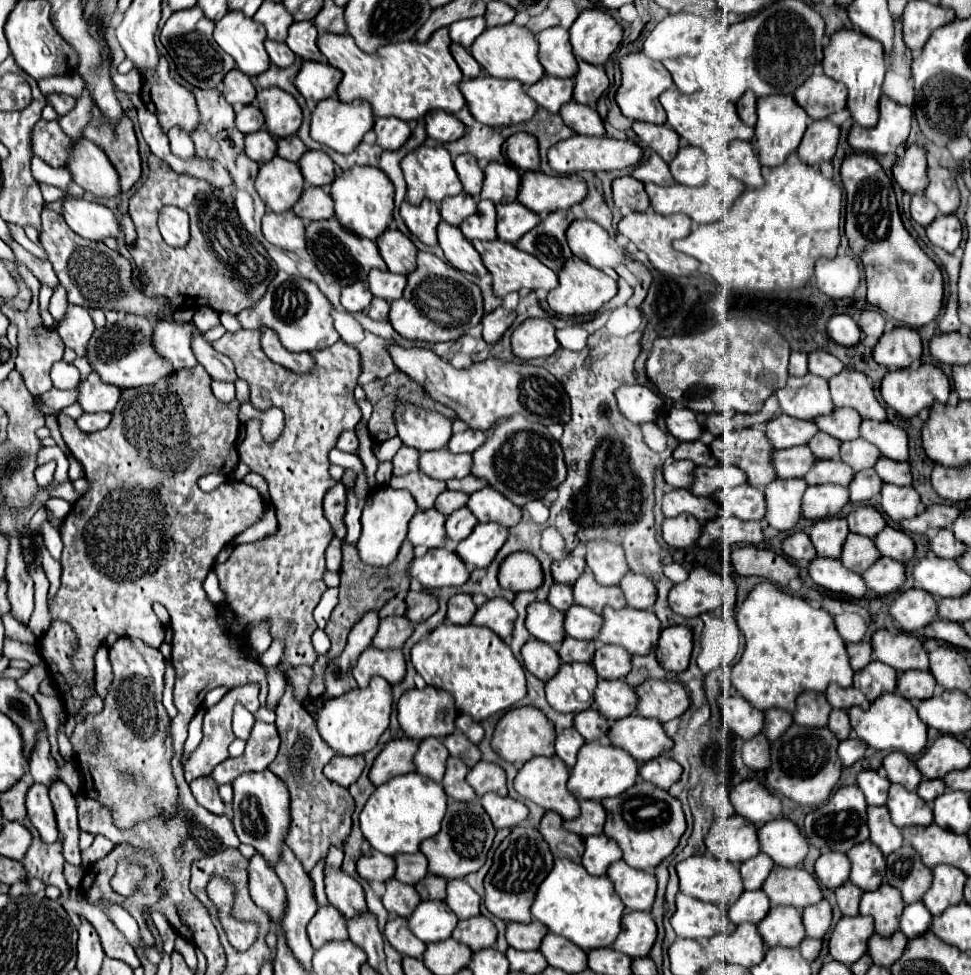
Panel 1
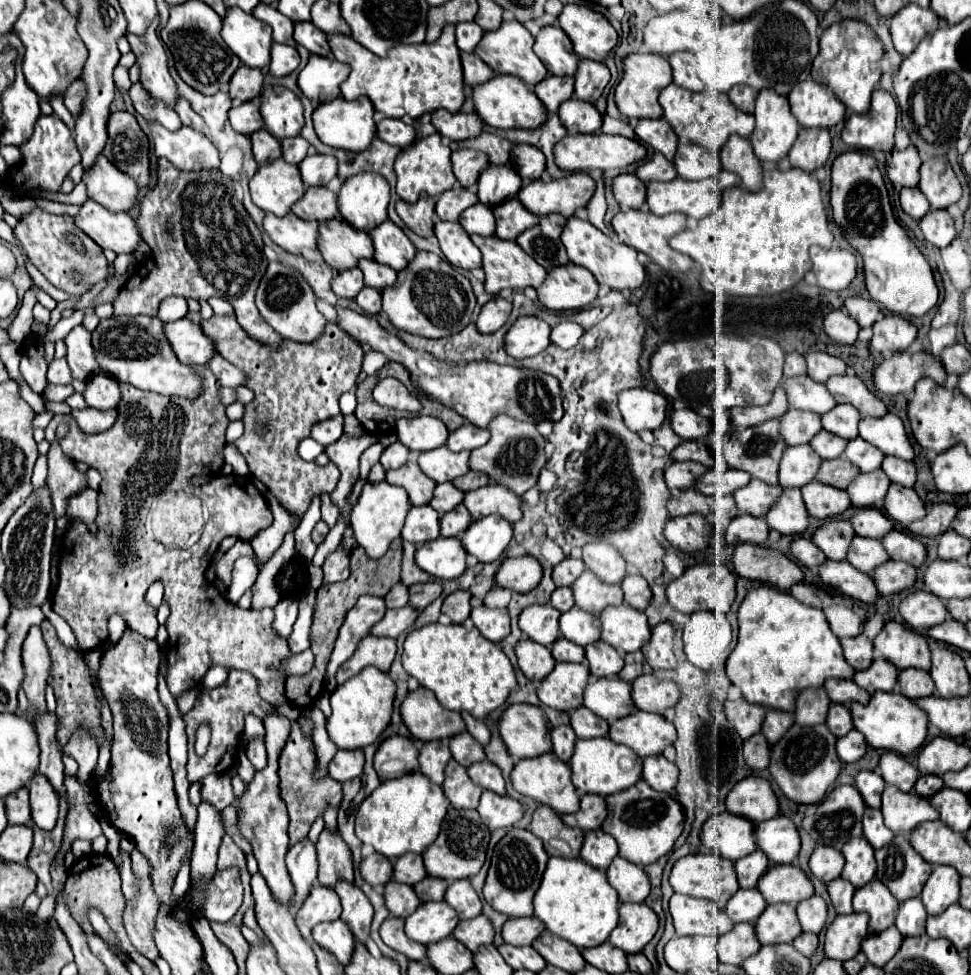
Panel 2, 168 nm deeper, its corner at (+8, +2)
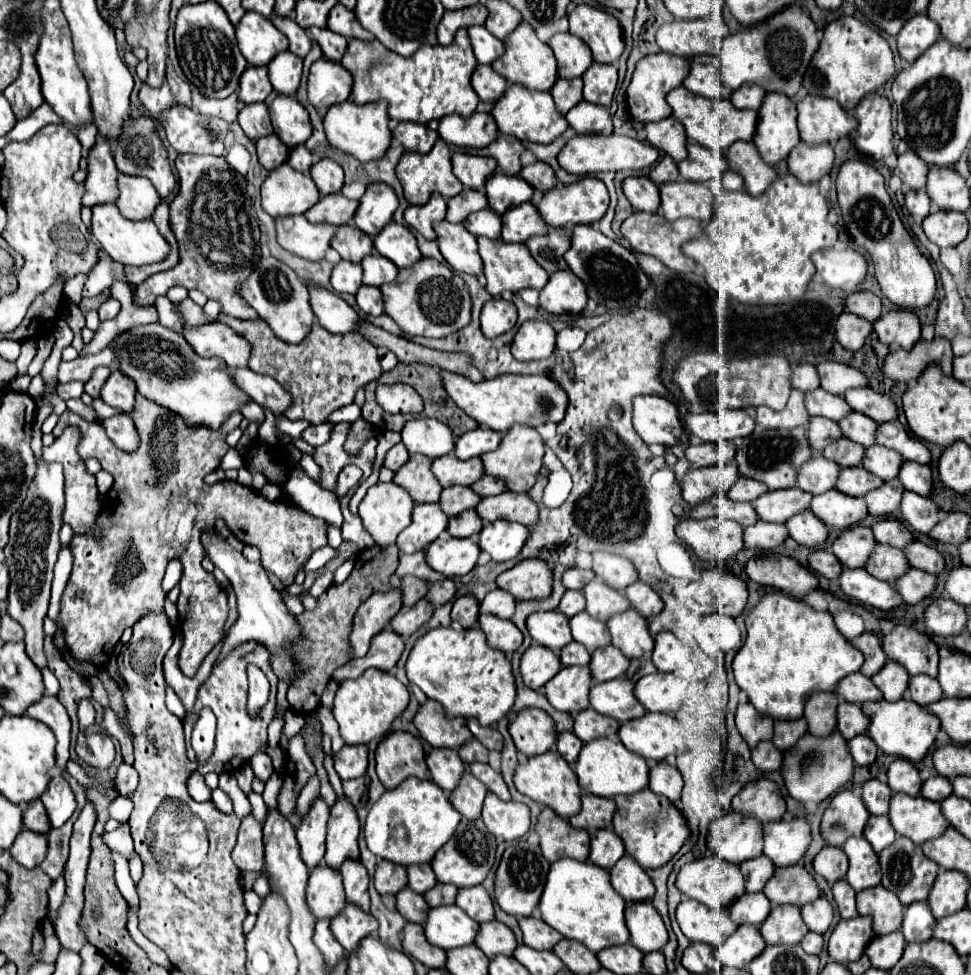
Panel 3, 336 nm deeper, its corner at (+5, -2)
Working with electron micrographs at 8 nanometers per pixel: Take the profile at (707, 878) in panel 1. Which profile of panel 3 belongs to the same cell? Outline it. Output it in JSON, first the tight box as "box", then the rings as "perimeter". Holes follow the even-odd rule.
{"box":[676,855,744,909],"perimeter":[[[712,855],[712,857],[702,857],[692,863],[686,863],[678,873],[676,887],[680,889],[680,893],[684,893],[690,899],[696,899],[712,909],[720,909],[720,907],[724,909],[730,907],[744,893],[744,877],[734,863],[722,861],[720,857]]]}

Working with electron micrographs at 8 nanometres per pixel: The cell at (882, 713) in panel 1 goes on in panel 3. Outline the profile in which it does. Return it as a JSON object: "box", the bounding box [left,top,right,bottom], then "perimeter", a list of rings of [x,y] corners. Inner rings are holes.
{"box":[862,699,940,761],"perimeter":[[[900,699],[894,703],[888,701],[876,701],[876,703],[862,703],[862,713],[870,719],[868,725],[868,737],[878,745],[878,749],[882,749],[888,755],[896,755],[908,761],[920,761],[928,749],[932,747],[936,733],[940,729],[940,721],[938,717],[926,713],[918,703],[914,703],[912,699]]]}

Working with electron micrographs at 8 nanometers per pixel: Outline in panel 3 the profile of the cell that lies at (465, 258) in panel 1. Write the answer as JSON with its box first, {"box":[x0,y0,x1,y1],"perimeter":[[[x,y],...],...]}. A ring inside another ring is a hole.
{"box":[434,221,484,275],"perimeter":[[[440,221],[434,225],[436,241],[440,247],[440,253],[444,255],[446,263],[458,271],[468,275],[480,275],[484,265],[480,259],[480,253],[476,249],[476,237],[466,231],[462,223],[448,223]]]}

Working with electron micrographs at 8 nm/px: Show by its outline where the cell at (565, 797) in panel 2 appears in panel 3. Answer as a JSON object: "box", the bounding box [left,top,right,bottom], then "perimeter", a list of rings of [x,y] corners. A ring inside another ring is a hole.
{"box":[514,751,580,819],"perimeter":[[[546,751],[544,755],[532,757],[526,763],[518,765],[516,773],[514,773],[514,785],[522,795],[528,795],[530,799],[534,799],[540,805],[546,805],[550,809],[554,809],[560,817],[568,819],[576,813],[580,813],[580,785],[576,779],[576,773],[572,771],[572,767],[562,759],[562,755],[558,751]]]}

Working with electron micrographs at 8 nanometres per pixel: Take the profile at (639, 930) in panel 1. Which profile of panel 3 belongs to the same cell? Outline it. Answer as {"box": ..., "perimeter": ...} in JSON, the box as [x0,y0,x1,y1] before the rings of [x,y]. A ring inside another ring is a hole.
{"box":[626,901,668,953],"perimeter":[[[650,901],[632,903],[626,907],[626,927],[630,931],[630,943],[642,953],[660,951],[668,943],[668,933],[660,913]]]}

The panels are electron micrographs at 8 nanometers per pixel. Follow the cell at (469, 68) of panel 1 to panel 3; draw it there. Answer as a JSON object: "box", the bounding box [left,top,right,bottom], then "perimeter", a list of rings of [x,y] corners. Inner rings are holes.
{"box":[472,65,506,101],"perimeter":[[[478,65],[472,75],[472,87],[482,101],[496,101],[506,91],[506,79],[490,65]]]}

